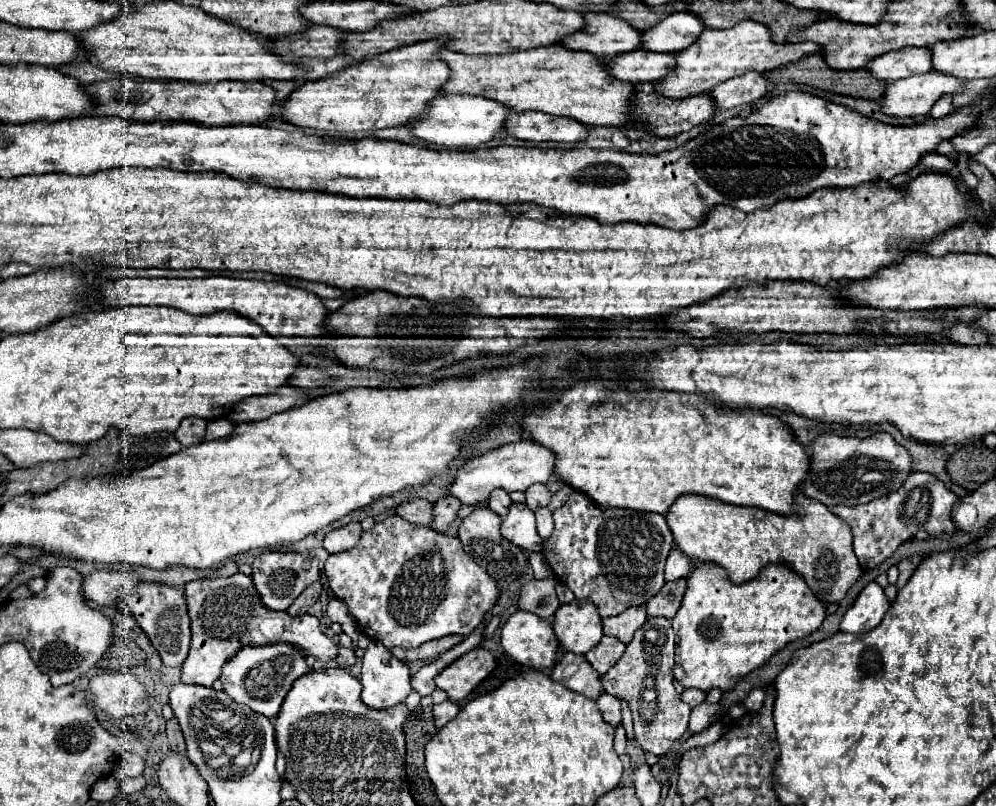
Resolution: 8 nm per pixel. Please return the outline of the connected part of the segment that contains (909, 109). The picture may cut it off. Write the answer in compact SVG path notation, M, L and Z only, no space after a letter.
M929 71L907 79L889 81L879 101L879 111L891 117L927 117L941 95L963 91L963 81Z

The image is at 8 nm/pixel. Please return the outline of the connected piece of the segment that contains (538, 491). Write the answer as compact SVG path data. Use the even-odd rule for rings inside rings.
M535 483L533 487L529 487L527 491L525 491L525 495L527 495L527 501L525 501L525 505L529 507L529 509L537 509L537 507L547 507L549 505L549 489L545 487L545 485L541 485L541 483Z

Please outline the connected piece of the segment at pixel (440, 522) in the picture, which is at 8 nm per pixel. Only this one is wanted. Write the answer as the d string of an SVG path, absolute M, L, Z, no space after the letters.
M451 495L441 497L437 503L433 503L433 519L431 519L429 527L443 533L449 527L449 523L457 517L459 507L461 507L459 499L453 499Z

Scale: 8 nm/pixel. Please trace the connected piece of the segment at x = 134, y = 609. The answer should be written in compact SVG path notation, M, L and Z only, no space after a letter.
M141 581L137 587L129 589L123 593L115 607L119 607L125 615L135 619L135 623L145 631L149 637L151 645L159 653L163 665L167 667L181 667L185 661L185 655L189 651L189 641L191 641L191 631L189 631L189 615L187 615L187 599L185 591L177 587L169 587L163 583L151 583L151 581Z

